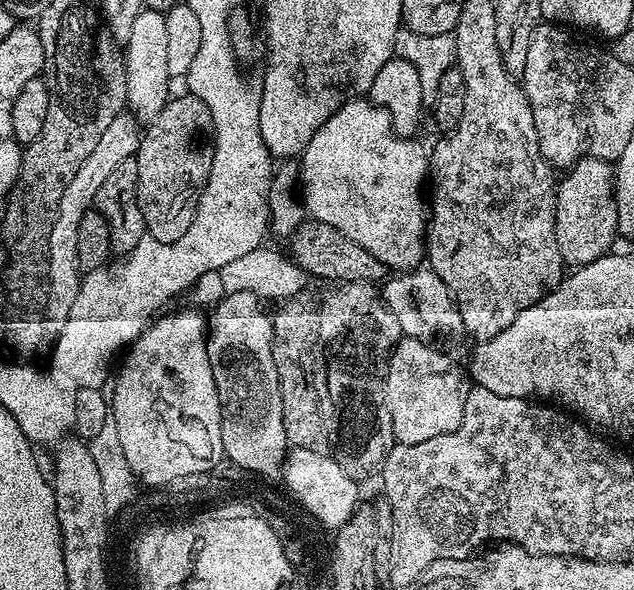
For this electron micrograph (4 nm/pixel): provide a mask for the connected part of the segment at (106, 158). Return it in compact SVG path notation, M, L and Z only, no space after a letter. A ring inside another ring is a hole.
M130 111L115 113L113 123L105 127L101 139L93 151L77 167L77 175L69 179L69 187L65 187L65 195L61 195L61 203L57 207L57 215L53 219L53 227L49 231L49 247L47 248L47 290L51 292L51 301L67 301L68 311L73 311L73 302L77 299L77 291L81 280L79 256L77 255L77 231L81 227L81 219L88 209L95 204L97 191L101 191L101 183L116 169L124 159L134 157L139 149L141 122Z

